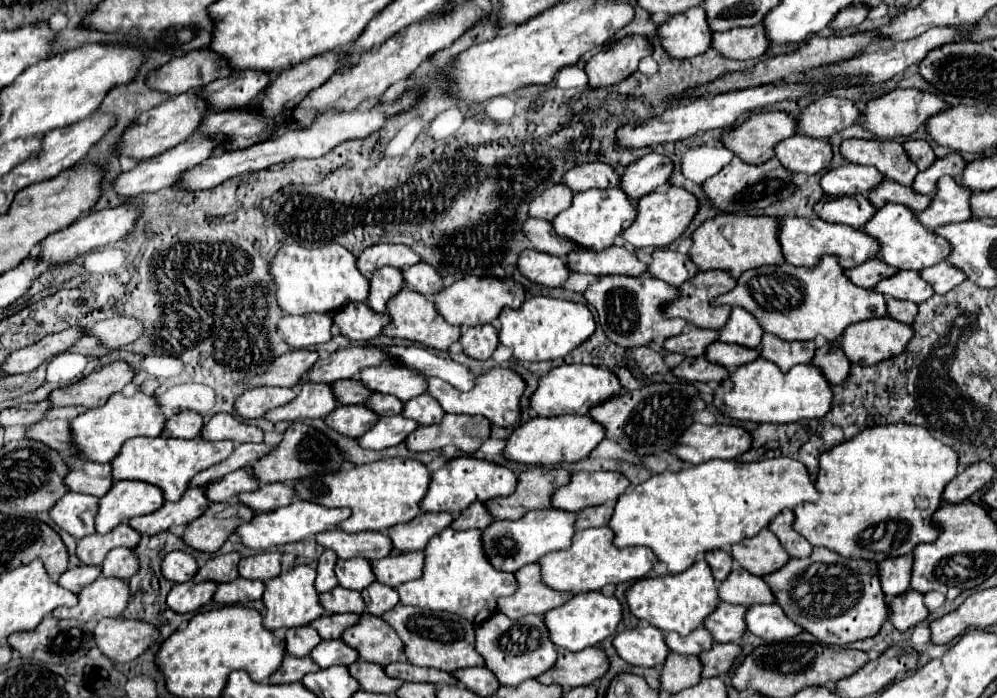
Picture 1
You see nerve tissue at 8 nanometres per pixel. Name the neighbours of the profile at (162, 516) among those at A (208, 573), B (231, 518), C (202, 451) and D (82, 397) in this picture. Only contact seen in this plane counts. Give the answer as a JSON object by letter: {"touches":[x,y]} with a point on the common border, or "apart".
{"A":"apart","B":{"touches":[200,515]},"C":{"touches":[179,498]},"D":"apart"}

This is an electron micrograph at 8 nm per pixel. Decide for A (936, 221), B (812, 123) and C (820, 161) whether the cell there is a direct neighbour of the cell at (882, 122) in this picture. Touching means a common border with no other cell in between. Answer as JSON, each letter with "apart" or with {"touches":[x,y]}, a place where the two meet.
{"A":"apart","B":{"touches":[861,113]},"C":"apart"}

